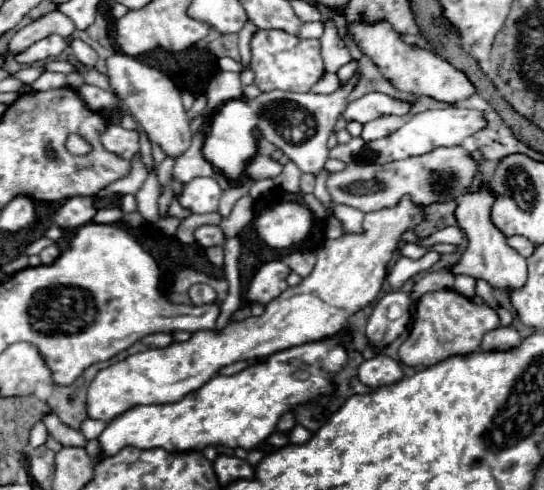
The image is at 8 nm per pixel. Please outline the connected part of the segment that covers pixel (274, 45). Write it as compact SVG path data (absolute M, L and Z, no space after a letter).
M259 31L251 41L251 51L251 69L255 71L255 85L261 91L281 89L307 93L325 75L319 41L297 41L295 35L289 35L285 31Z

